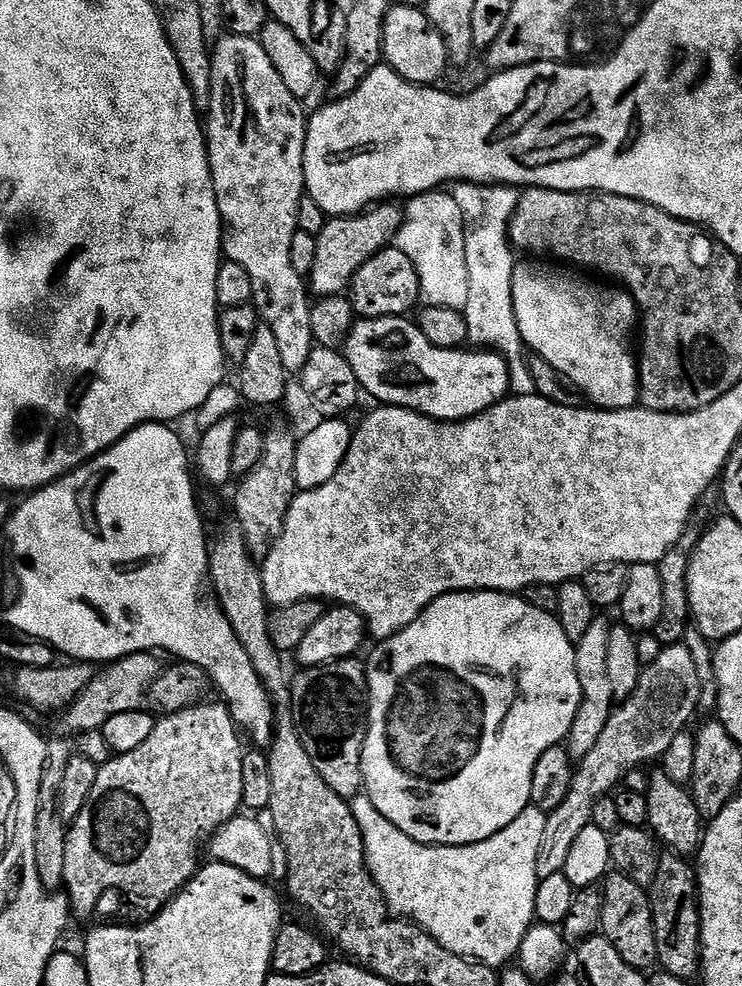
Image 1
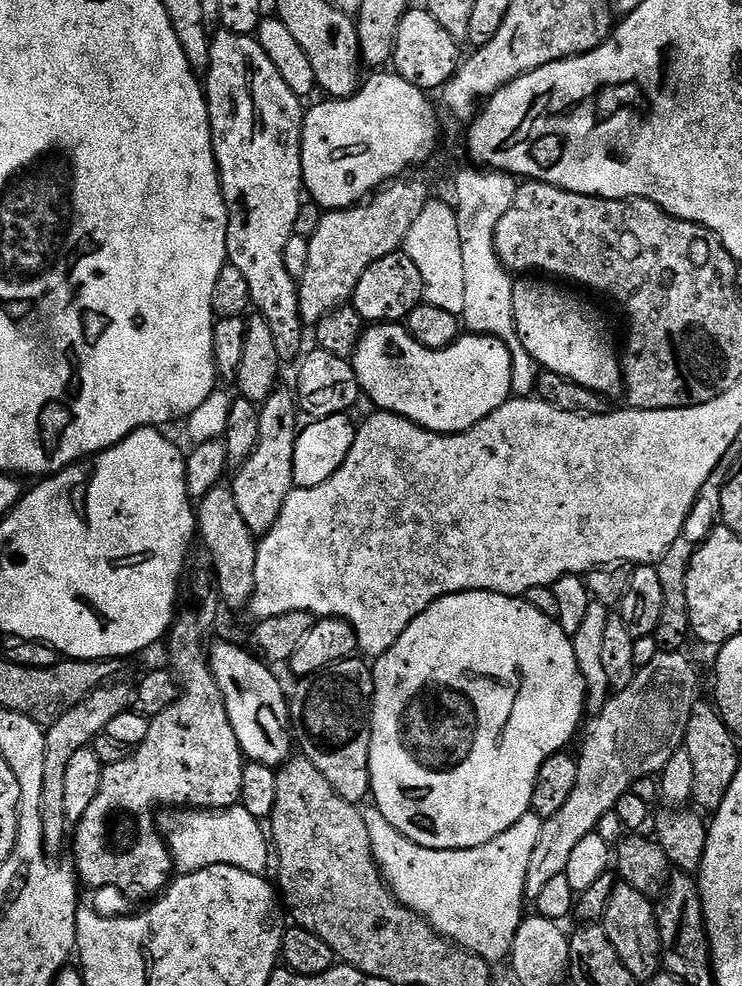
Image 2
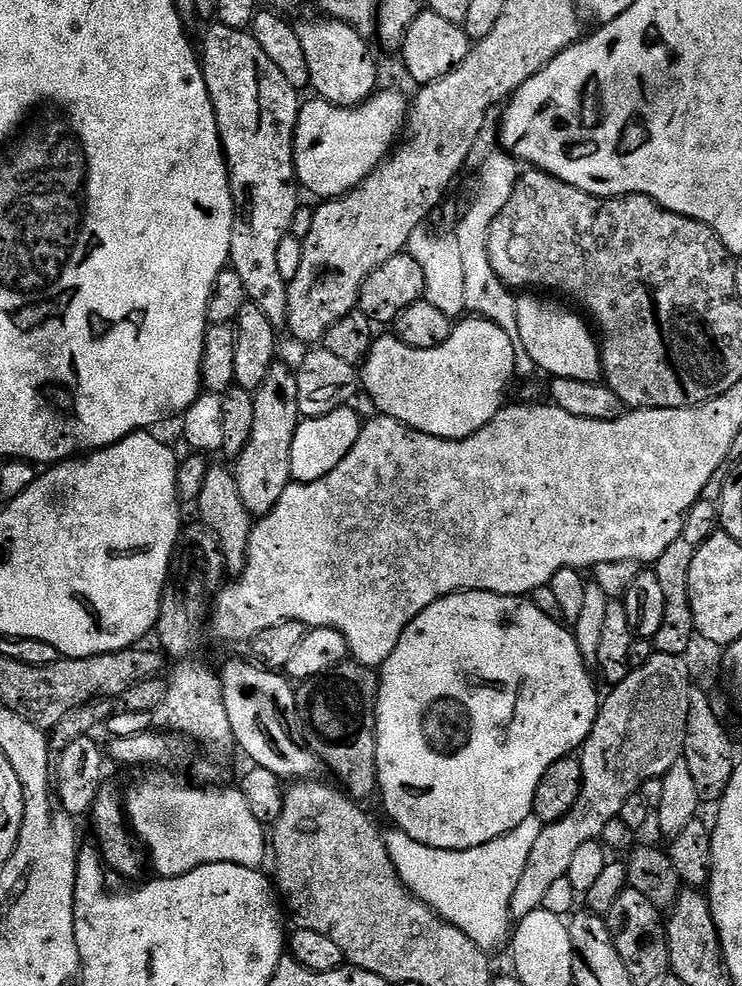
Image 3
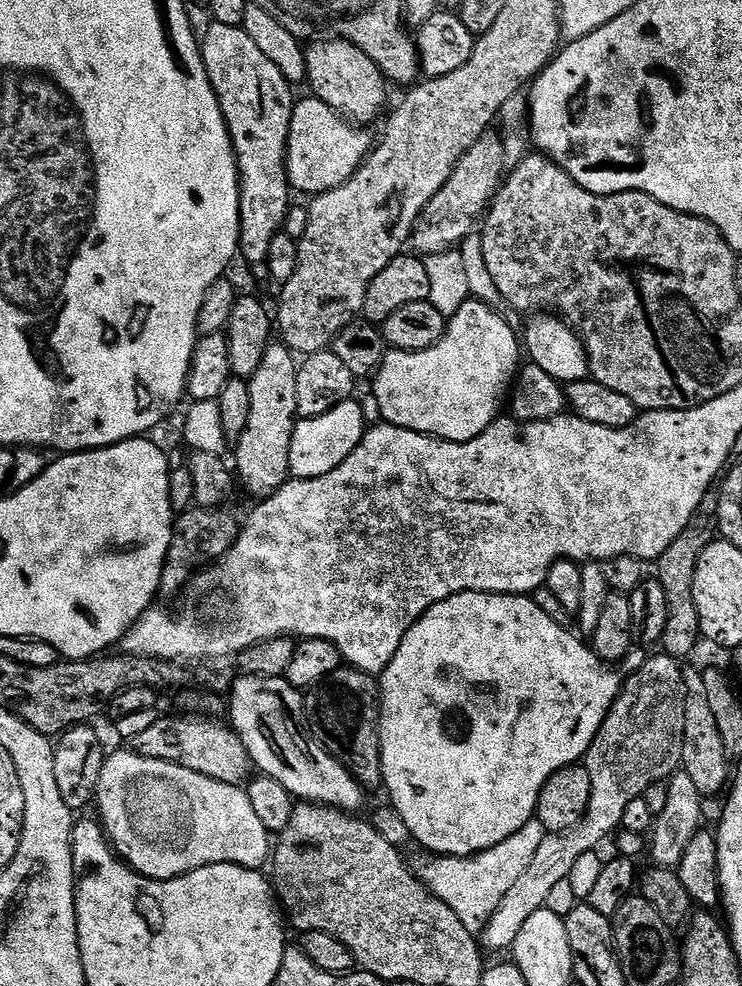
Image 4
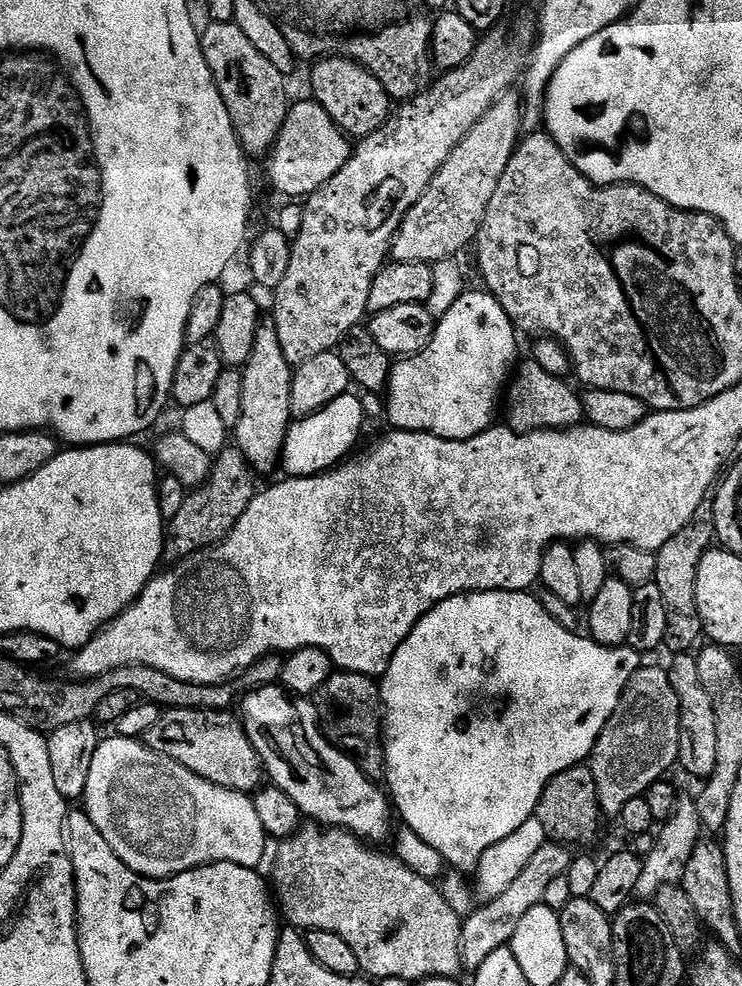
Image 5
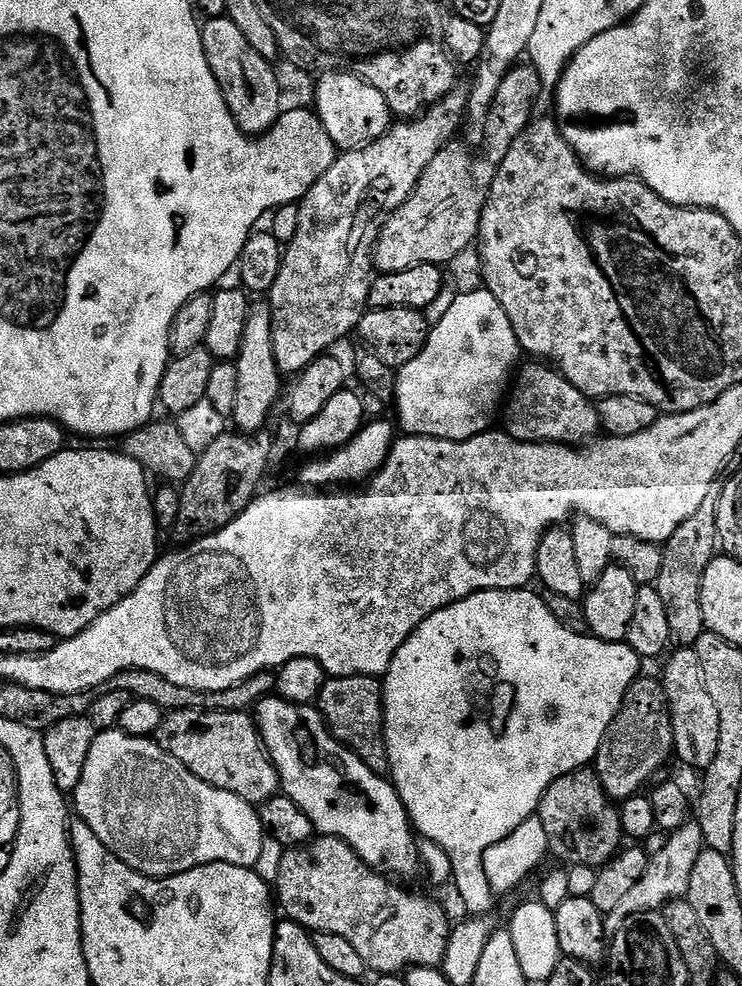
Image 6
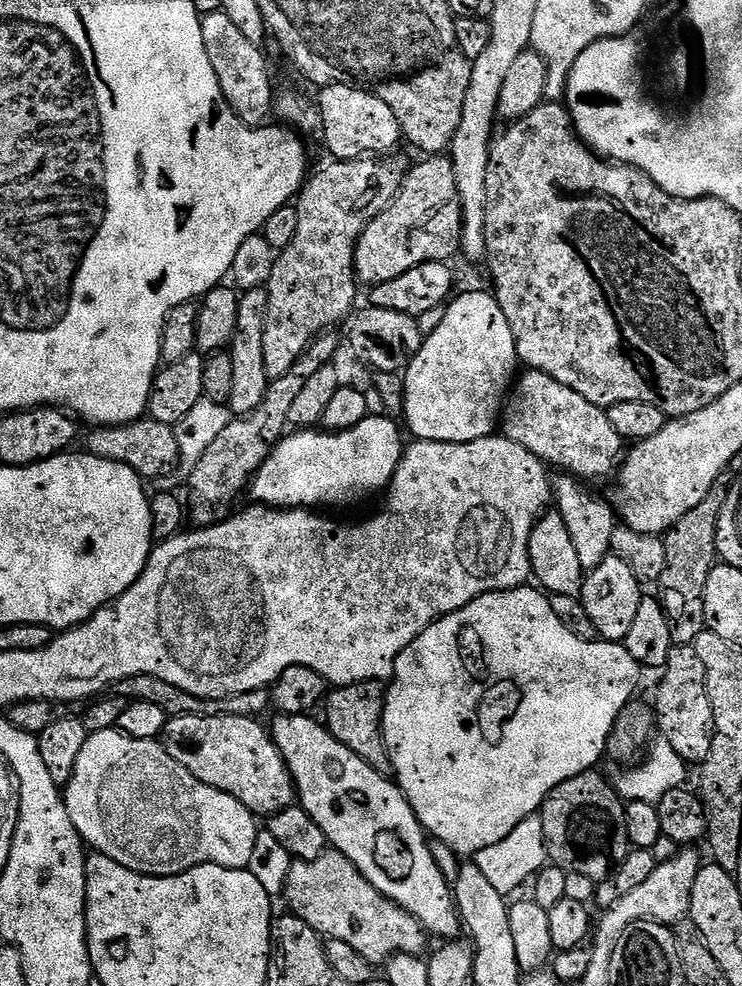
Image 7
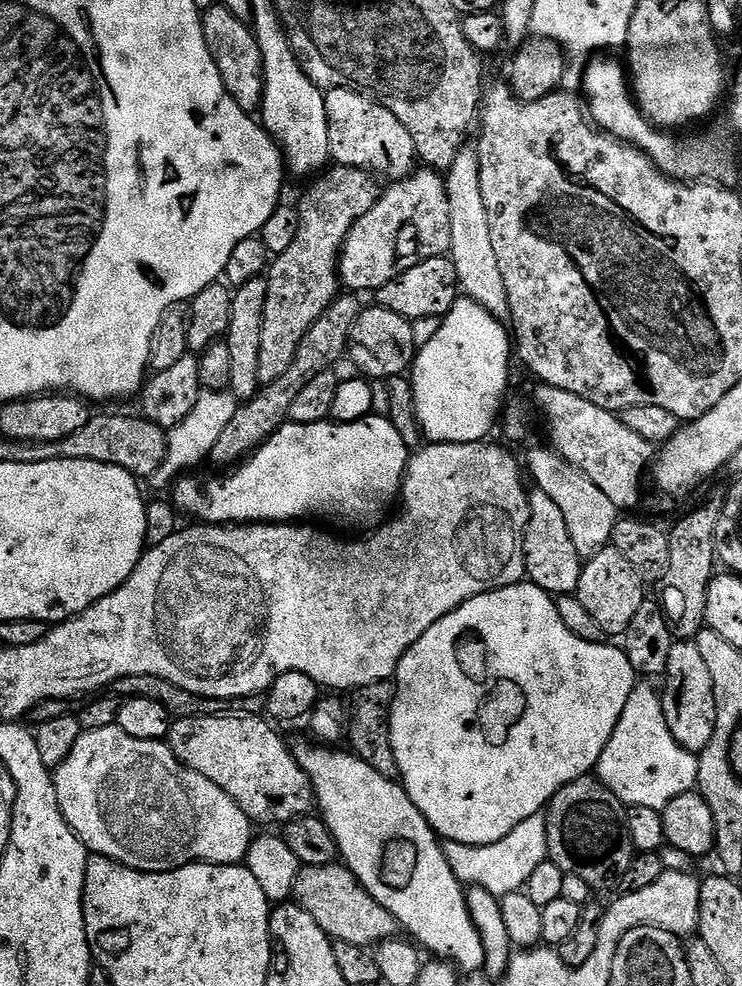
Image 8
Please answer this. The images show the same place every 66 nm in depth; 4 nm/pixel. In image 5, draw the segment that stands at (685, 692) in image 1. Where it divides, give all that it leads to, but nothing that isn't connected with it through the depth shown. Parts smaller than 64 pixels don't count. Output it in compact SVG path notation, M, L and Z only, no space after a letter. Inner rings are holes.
M641 666L630 678L622 698L615 701L616 709L606 722L598 742L590 757L590 767L594 782L598 786L598 802L605 817L619 817L622 806L633 798L645 795L650 785L669 775L668 771L677 767L680 759L680 695L668 677L668 668L648 668ZM546 842L540 847L538 854L534 854L534 858L530 858L526 870L522 870L522 874L518 874L518 878L514 878L514 883L508 887L506 894L502 894L496 900L487 901L483 905L485 908L477 907L463 921L460 958L465 969L480 968L482 962L486 962L486 958L490 958L490 954L494 954L494 950L505 947L511 941L515 928L523 915L529 913L532 907L544 903L544 895L550 882L567 873L574 859L573 853L568 852L571 851L565 845Z

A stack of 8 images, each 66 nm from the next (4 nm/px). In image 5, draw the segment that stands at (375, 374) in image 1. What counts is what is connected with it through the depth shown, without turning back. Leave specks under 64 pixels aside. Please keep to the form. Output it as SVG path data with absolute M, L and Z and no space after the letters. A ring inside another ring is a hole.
M466 290L461 294L454 306L438 320L436 333L424 351L393 363L386 389L386 420L392 423L393 429L401 432L429 432L447 440L469 440L493 427L492 415L499 404L501 407L502 397L517 363L518 329L491 292L479 291Z

